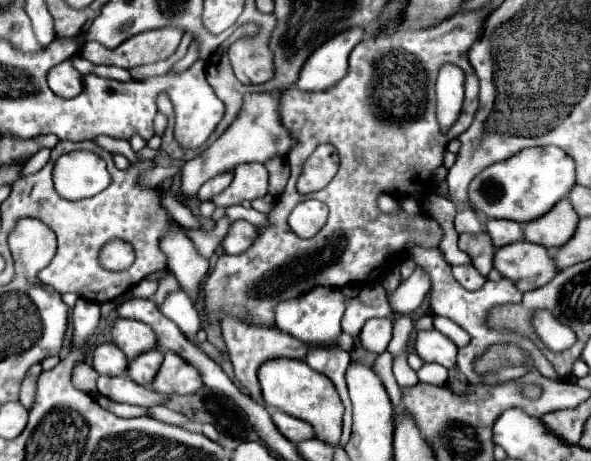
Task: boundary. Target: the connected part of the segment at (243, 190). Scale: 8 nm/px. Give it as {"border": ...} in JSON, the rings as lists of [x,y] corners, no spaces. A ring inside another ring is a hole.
{"border":[[[250,162],[238,164],[232,184],[220,192],[218,206],[234,206],[242,204],[244,200],[256,200],[268,194],[268,172],[264,164]]]}

